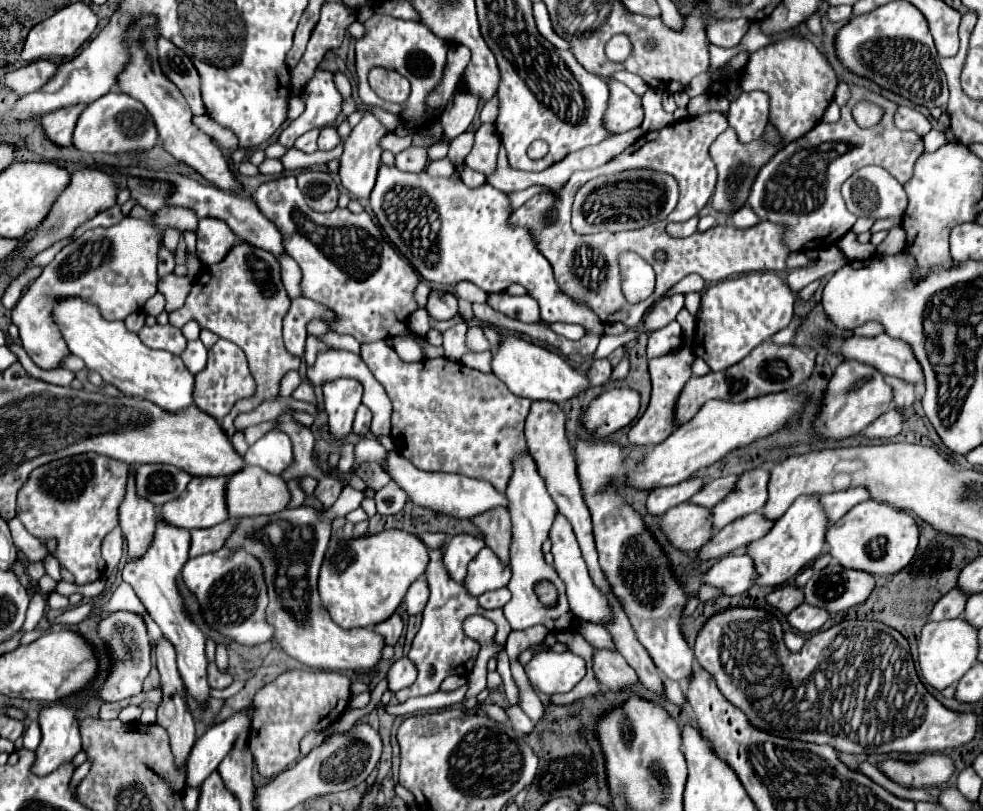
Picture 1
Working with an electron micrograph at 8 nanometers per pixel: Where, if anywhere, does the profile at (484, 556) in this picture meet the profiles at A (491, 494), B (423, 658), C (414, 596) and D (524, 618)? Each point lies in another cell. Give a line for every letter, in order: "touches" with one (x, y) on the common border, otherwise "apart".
A: apart
B: touches (468, 592)
C: apart
D: touches (510, 575)

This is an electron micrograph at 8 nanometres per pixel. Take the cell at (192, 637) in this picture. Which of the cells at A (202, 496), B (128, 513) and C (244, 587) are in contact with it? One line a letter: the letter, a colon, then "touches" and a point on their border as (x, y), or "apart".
A: touches (172, 525)
B: touches (149, 546)
C: touches (182, 567)

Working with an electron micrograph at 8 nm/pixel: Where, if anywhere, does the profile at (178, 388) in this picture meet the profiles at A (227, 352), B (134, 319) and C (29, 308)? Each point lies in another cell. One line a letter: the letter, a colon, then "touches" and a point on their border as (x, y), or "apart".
A: touches (193, 391)
B: touches (128, 329)
C: touches (82, 300)

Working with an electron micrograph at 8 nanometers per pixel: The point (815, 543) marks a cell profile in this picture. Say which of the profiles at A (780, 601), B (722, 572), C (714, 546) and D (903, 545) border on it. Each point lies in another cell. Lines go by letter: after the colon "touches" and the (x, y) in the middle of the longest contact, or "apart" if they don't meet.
A: touches (783, 584)
B: touches (752, 566)
C: touches (761, 536)
D: touches (824, 538)

